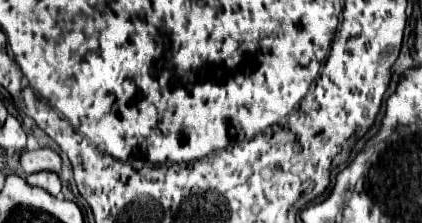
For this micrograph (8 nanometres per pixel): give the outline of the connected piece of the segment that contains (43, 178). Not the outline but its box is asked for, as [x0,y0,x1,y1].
[26,172,62,196]

